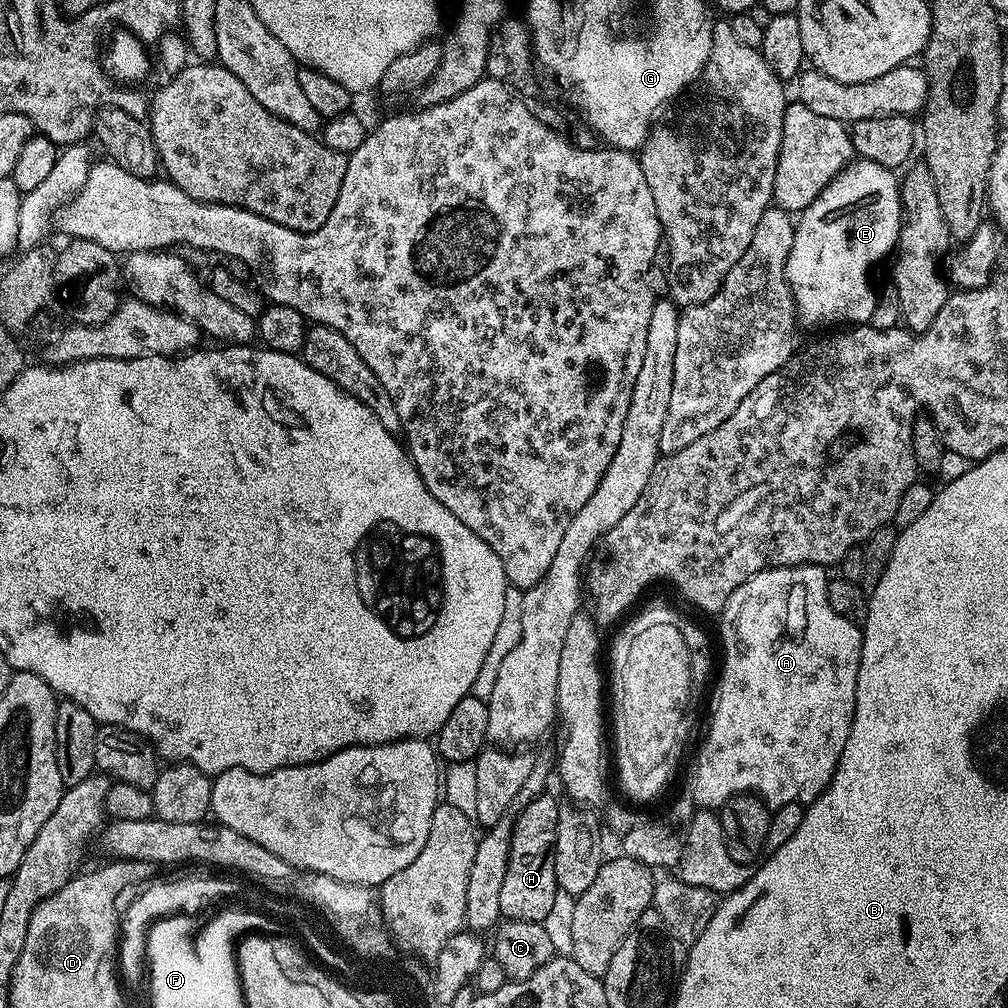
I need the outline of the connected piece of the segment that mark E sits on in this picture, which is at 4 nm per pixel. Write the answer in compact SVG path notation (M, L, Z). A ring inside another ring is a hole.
M859 158L853 159L829 182L826 190L822 190L822 194L818 194L818 198L814 198L814 202L810 202L810 206L806 206L806 210L799 213L798 219L795 221L794 246L790 246L790 254L784 267L784 275L788 277L788 285L792 291L792 297L796 299L796 315L801 325L809 324L812 328L820 328L823 324L836 324L832 326L864 326L871 321L878 296L877 293L868 292L872 288L871 282L868 281L868 269L871 268L872 264L878 263L888 251L891 253L897 247L900 225L902 223L900 180L896 178L892 180L892 176L894 176L893 169L886 166L878 166L878 162L870 162L869 160L861 160Z

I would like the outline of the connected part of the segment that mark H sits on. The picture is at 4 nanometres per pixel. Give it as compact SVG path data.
M550 794L533 798L529 805L515 817L510 842L509 866L503 879L501 917L507 920L524 920L525 922L542 922L555 902L558 889L555 880L553 848L556 844L556 827L559 824L561 801L556 801Z

